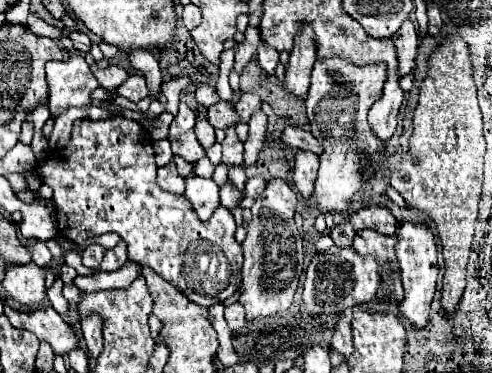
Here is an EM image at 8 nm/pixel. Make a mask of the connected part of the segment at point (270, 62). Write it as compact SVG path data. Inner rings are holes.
M262 41L257 49L257 58L266 73L275 75L275 69L279 62L279 53L275 48Z

